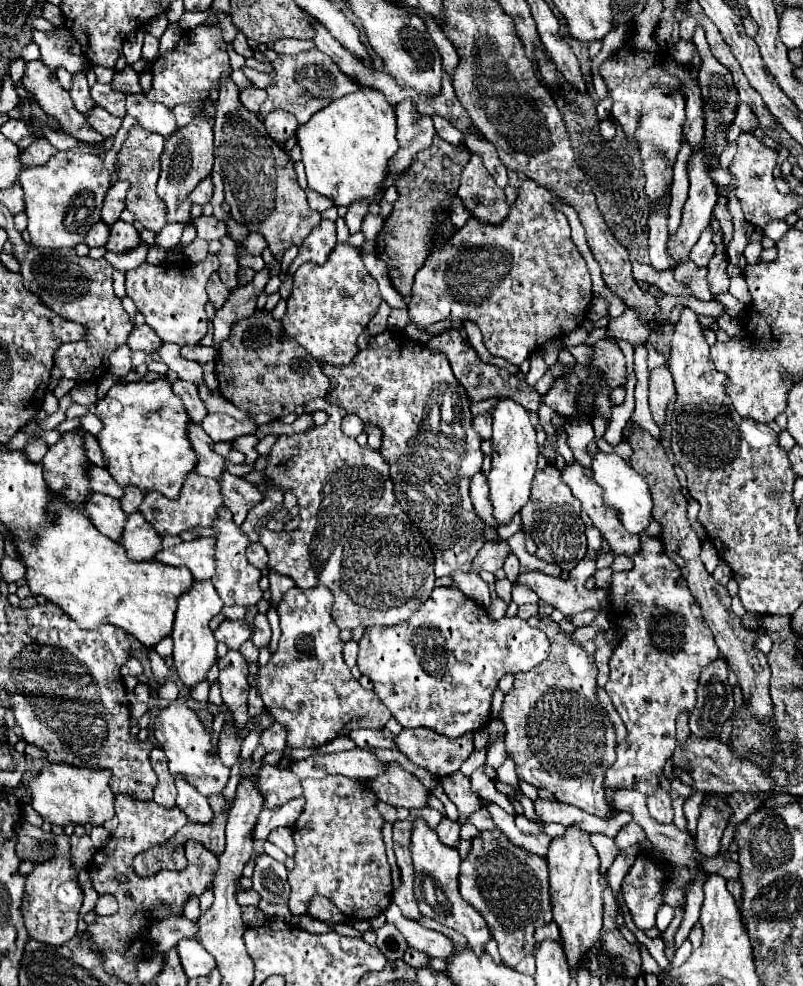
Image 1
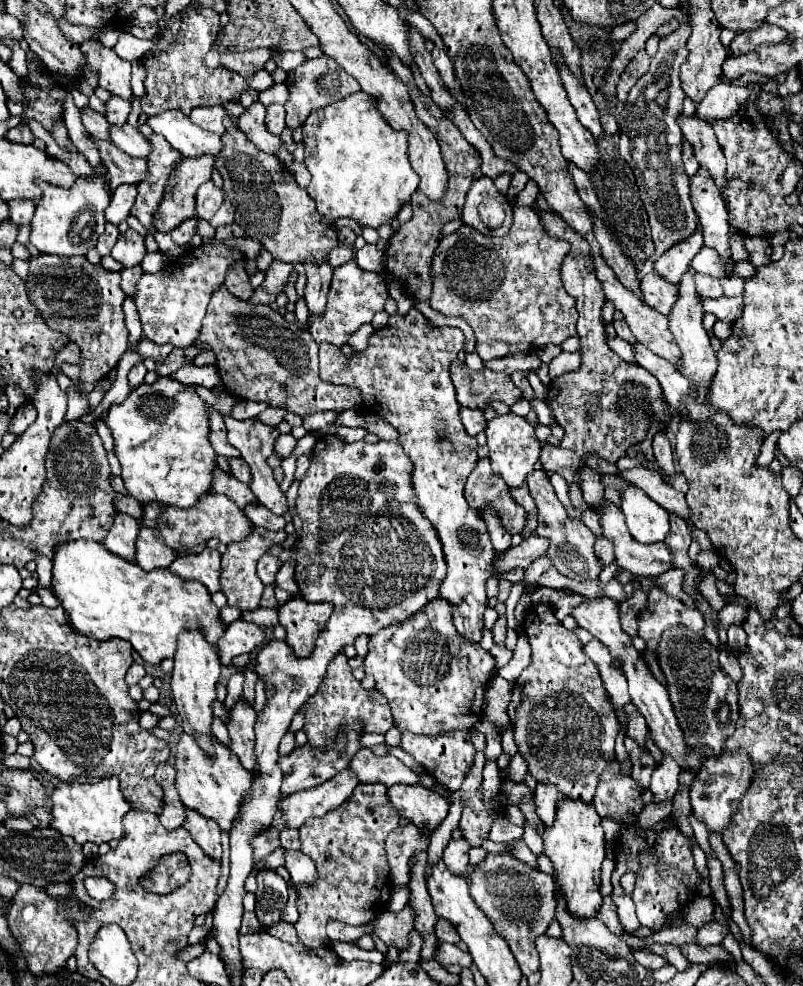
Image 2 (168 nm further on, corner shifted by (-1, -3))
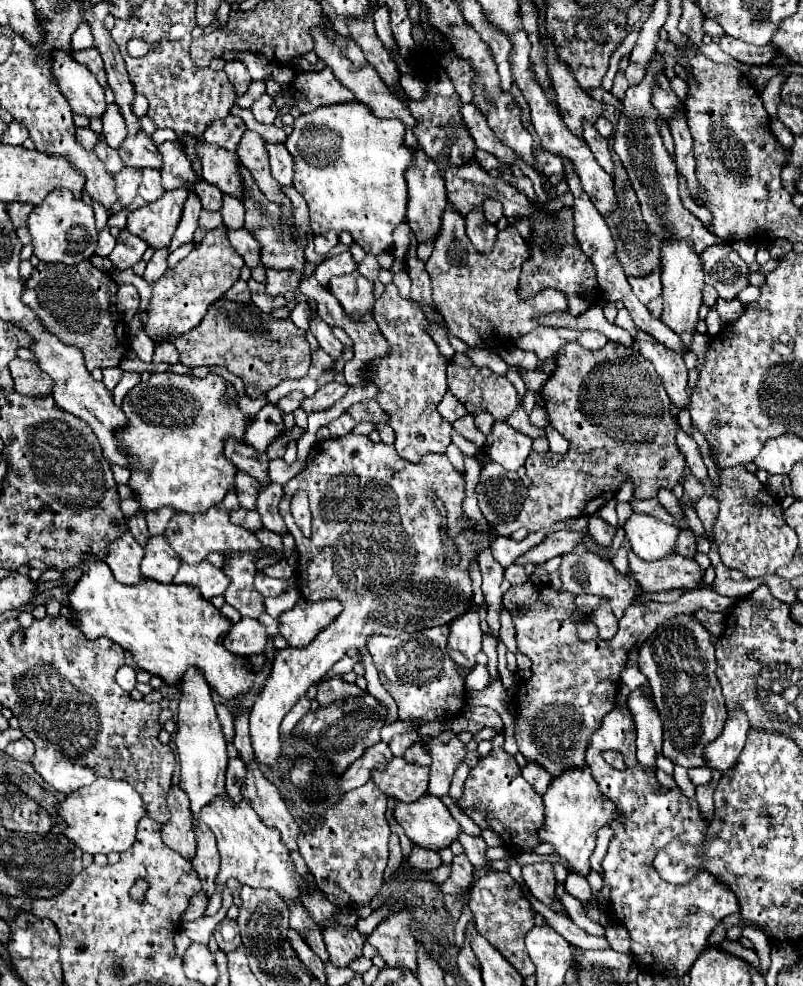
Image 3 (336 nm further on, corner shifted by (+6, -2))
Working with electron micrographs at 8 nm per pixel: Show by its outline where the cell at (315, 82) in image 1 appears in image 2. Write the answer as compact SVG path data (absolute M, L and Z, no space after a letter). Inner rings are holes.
M322 55L318 59L304 61L300 69L290 71L288 79L286 79L286 85L290 89L290 99L284 105L286 107L286 125L292 131L296 127L302 127L312 111L322 109L322 107L326 107L330 103L336 103L340 99L346 99L348 95L360 91L358 81L354 81L354 77L350 77L346 71L342 71L340 65L332 57L326 57L326 55Z

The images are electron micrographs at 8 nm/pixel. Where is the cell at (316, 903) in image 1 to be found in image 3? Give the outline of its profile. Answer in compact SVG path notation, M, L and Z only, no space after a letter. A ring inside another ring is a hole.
M329 928L327 932L323 932L327 950L329 950L329 960L333 966L345 968L349 966L349 962L353 962L355 958L361 956L363 950L363 936L359 934L359 930L355 932L335 932L335 928Z

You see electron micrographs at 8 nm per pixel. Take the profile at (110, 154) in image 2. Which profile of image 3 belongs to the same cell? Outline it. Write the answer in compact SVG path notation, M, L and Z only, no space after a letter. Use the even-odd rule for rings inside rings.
M141 170L143 184L139 186L139 194L145 198L145 202L155 202L165 194L165 188L161 186L161 176L155 170Z

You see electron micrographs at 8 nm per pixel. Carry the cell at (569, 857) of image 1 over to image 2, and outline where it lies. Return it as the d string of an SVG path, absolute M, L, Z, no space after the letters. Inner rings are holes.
M562 801L558 805L558 817L552 827L542 833L544 855L552 861L554 881L558 893L566 899L566 909L572 917L592 919L602 905L600 895L600 865L604 859L604 831L600 827L600 815L594 805L582 805L580 801Z

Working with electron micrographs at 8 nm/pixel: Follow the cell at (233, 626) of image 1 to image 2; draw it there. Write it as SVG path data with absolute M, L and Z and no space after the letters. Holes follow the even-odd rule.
M242 619L230 623L226 633L218 639L218 659L222 665L230 665L232 657L242 653L252 653L264 639L264 633L258 625L246 623Z

